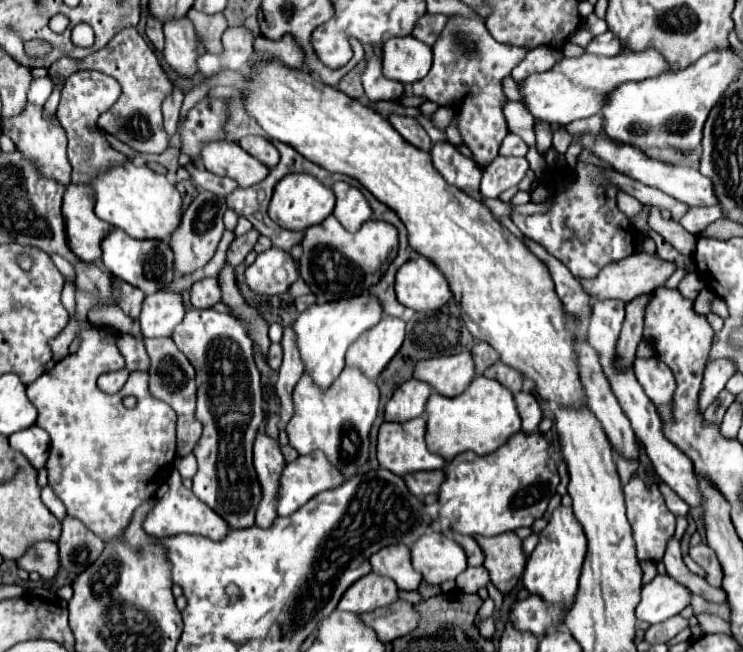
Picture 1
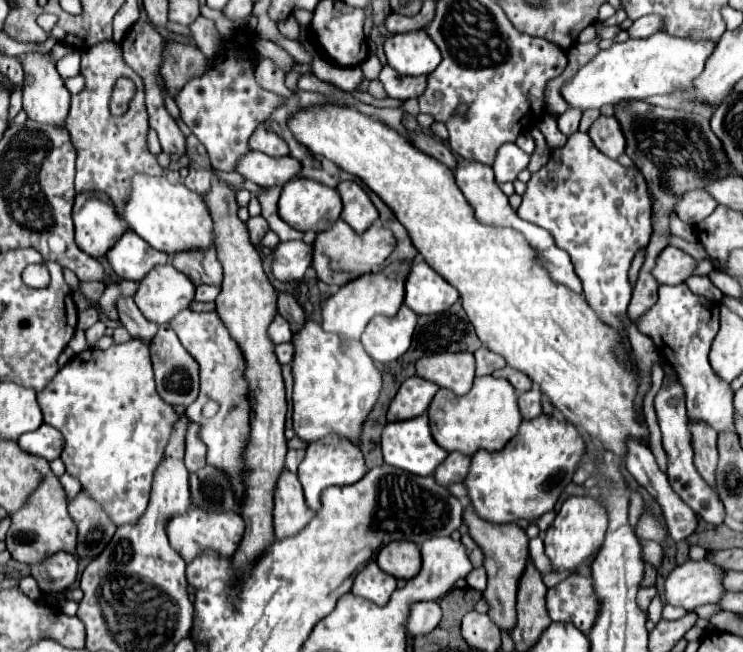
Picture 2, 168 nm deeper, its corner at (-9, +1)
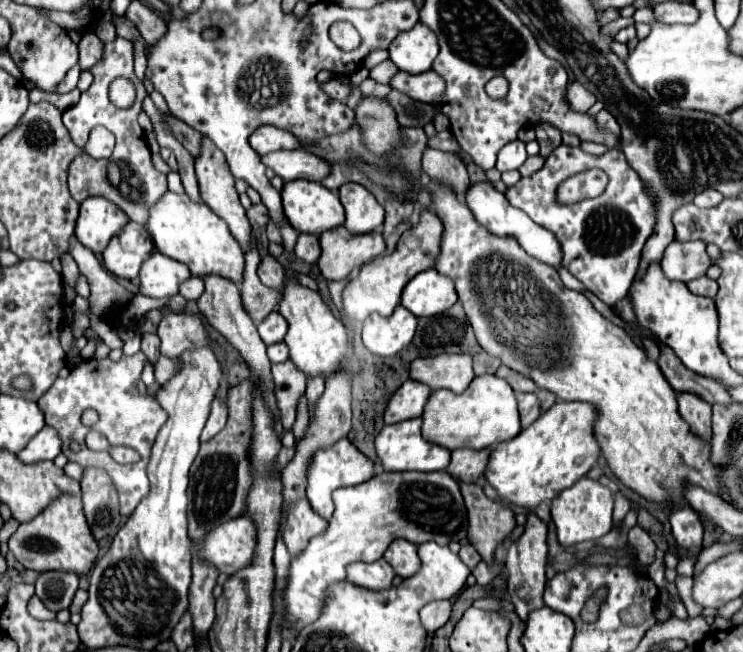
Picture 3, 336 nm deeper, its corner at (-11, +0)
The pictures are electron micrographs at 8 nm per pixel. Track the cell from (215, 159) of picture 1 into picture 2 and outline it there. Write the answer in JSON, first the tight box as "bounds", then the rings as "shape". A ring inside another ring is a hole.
{"bounds":[236,151,302,187],"shape":[[[250,151],[242,161],[238,163],[236,171],[248,179],[254,181],[260,187],[274,187],[274,185],[286,185],[290,179],[300,175],[302,165],[292,155],[286,157],[270,157],[260,151]]]}

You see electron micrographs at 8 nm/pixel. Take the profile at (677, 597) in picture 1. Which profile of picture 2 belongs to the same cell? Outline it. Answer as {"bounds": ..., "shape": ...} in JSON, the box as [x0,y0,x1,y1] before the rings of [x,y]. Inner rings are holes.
{"bounds":[662,559,726,611],"shape":[[[708,559],[686,561],[668,575],[662,597],[666,603],[686,611],[694,611],[696,607],[708,603],[718,603],[726,593],[722,585],[724,573],[726,571],[722,567]]]}

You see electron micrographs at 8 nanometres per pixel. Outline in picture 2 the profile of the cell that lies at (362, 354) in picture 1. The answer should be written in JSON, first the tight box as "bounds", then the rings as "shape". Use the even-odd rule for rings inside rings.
{"bounds":[362,305,416,363],"shape":[[[402,305],[394,317],[384,315],[374,317],[362,333],[362,345],[374,361],[380,363],[394,361],[408,351],[414,327],[416,313]]]}

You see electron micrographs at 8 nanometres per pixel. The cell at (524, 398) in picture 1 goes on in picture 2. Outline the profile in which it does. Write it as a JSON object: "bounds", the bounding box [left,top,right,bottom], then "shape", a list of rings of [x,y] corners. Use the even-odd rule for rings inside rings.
{"bounds":[518,385,542,419],"shape":[[[536,385],[530,391],[518,395],[518,409],[520,409],[522,419],[532,419],[532,417],[538,417],[542,413],[540,397],[542,397],[542,393]]]}

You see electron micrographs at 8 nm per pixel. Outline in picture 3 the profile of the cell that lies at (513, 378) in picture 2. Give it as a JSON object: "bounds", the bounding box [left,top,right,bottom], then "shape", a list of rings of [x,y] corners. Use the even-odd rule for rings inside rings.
{"bounds":[496,366,536,392],"shape":[[[500,366],[498,372],[496,372],[496,376],[504,378],[504,380],[512,386],[514,392],[536,392],[536,384],[534,384],[530,378],[522,376],[522,374],[506,368],[506,366]]]}

